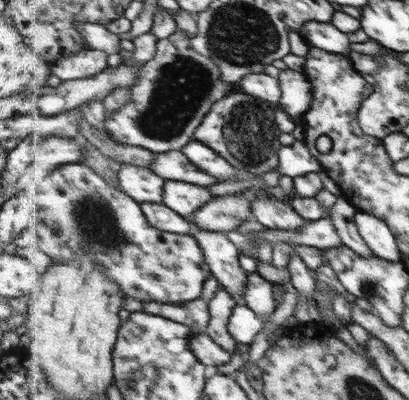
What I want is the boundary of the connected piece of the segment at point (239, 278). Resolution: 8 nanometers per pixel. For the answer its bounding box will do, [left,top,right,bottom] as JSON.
[192,225,249,297]

